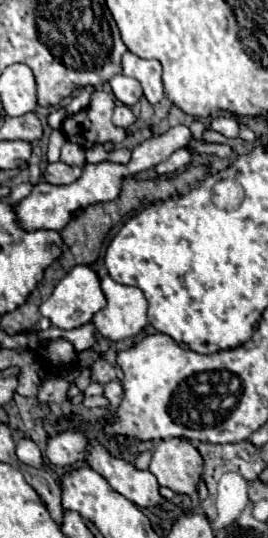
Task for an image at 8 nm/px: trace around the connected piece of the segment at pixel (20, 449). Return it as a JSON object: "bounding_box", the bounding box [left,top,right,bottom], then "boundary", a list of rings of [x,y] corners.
{"bounding_box":[17,437,45,469],"boundary":[[[23,437],[17,443],[17,457],[19,457],[19,461],[23,461],[29,467],[37,467],[37,469],[45,467],[45,461],[43,461],[43,455],[41,455],[37,443],[27,437]]]}

